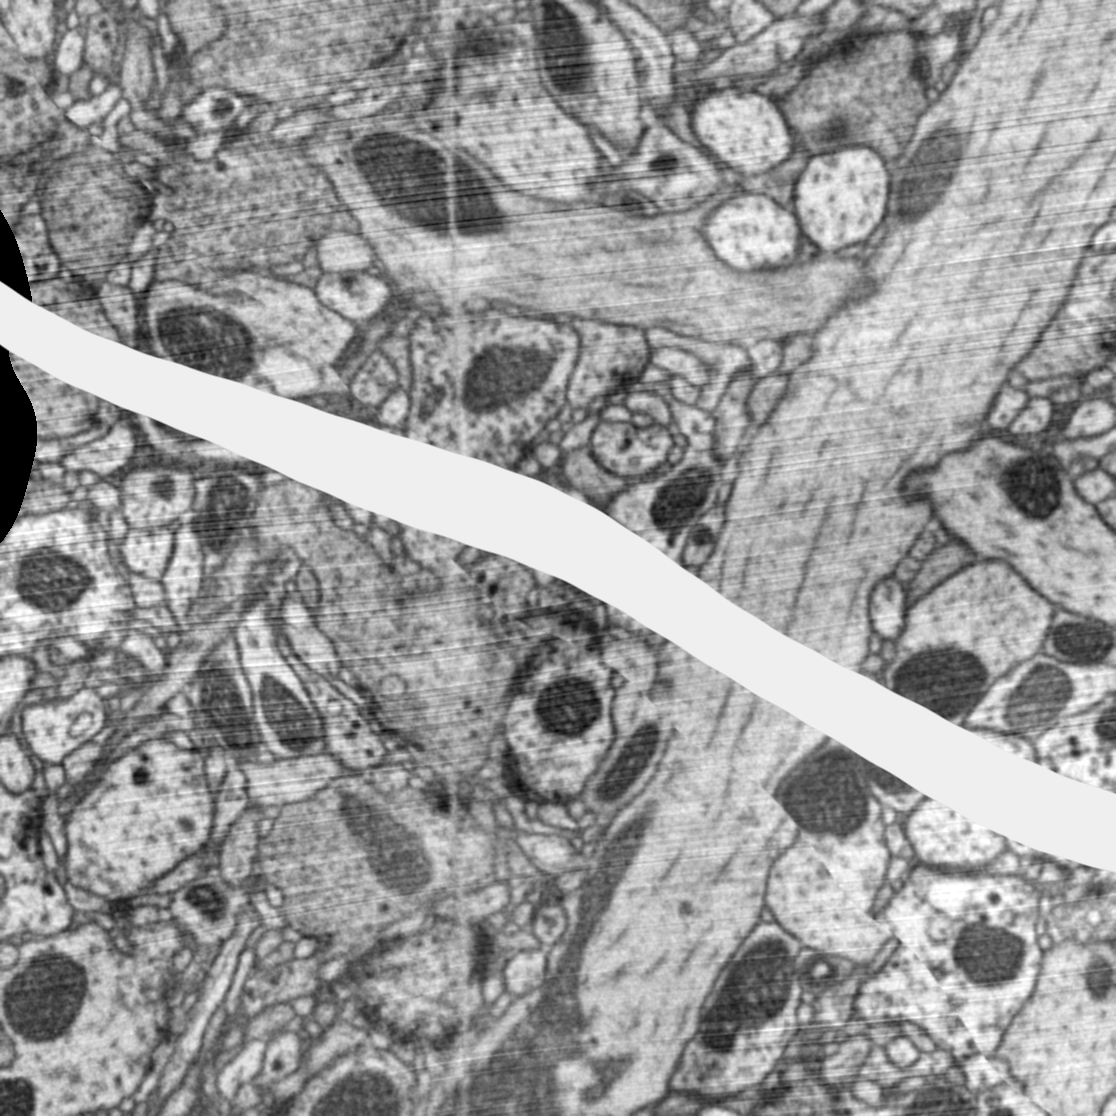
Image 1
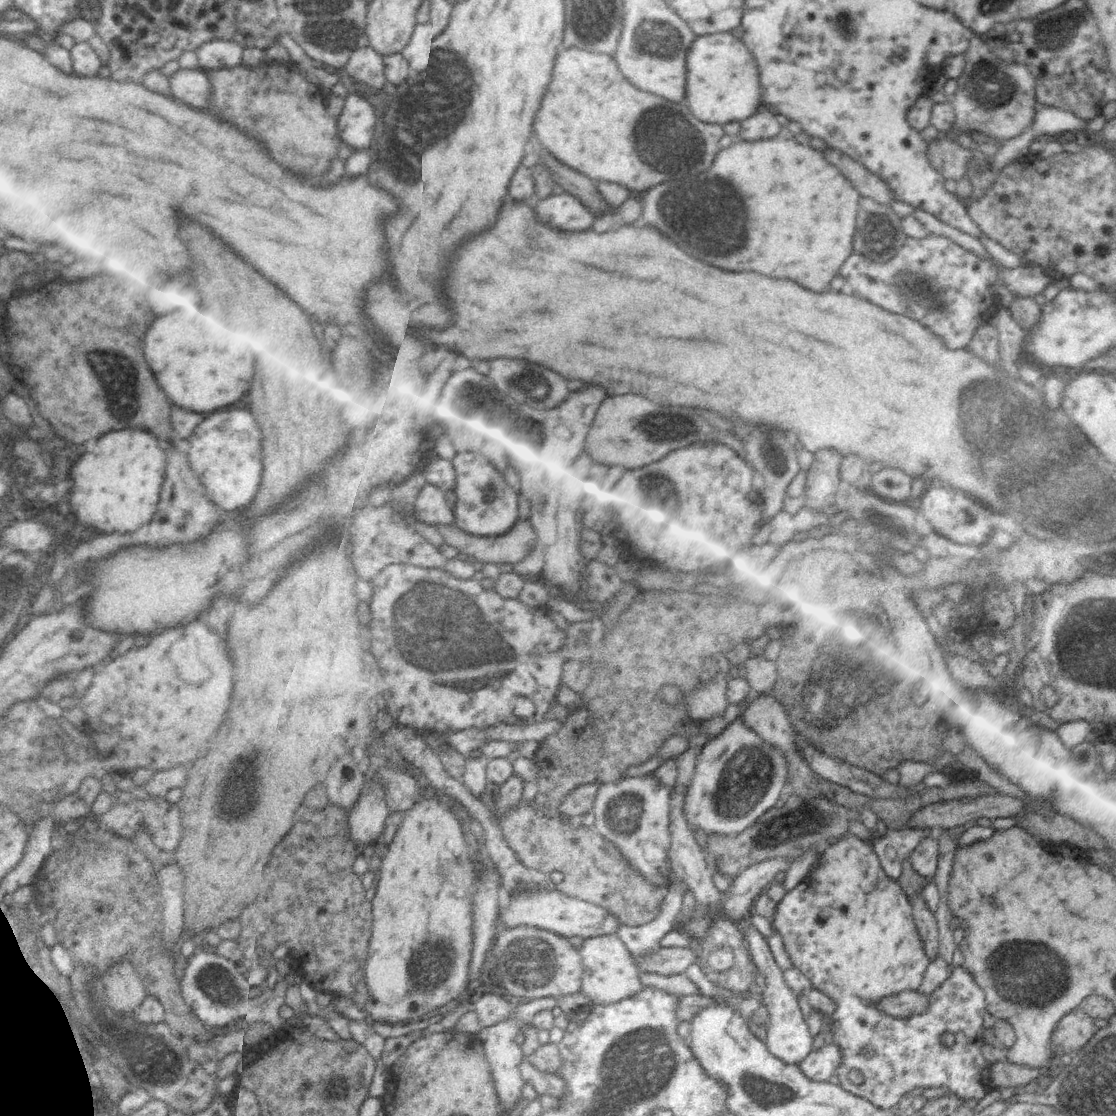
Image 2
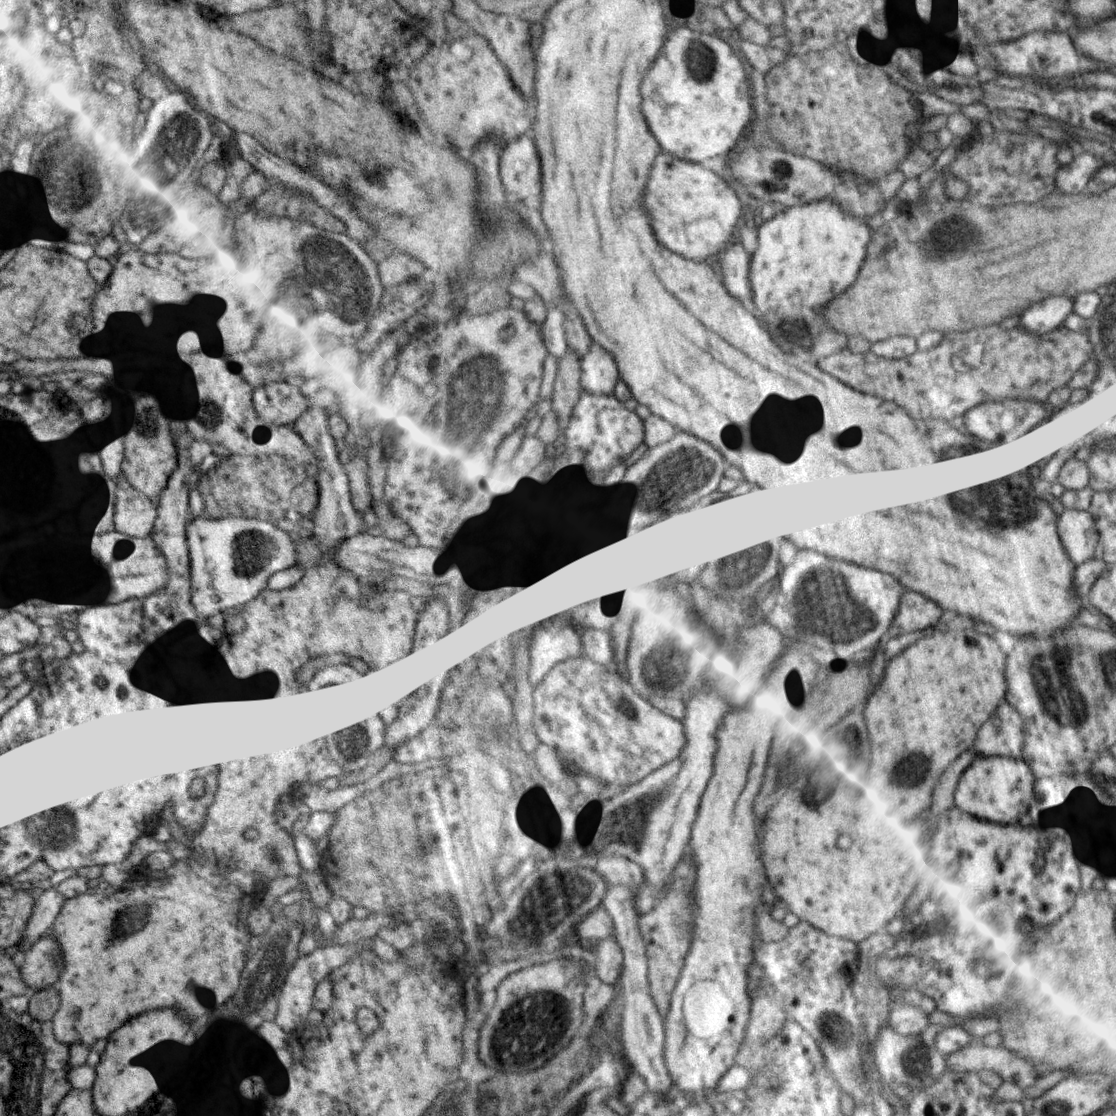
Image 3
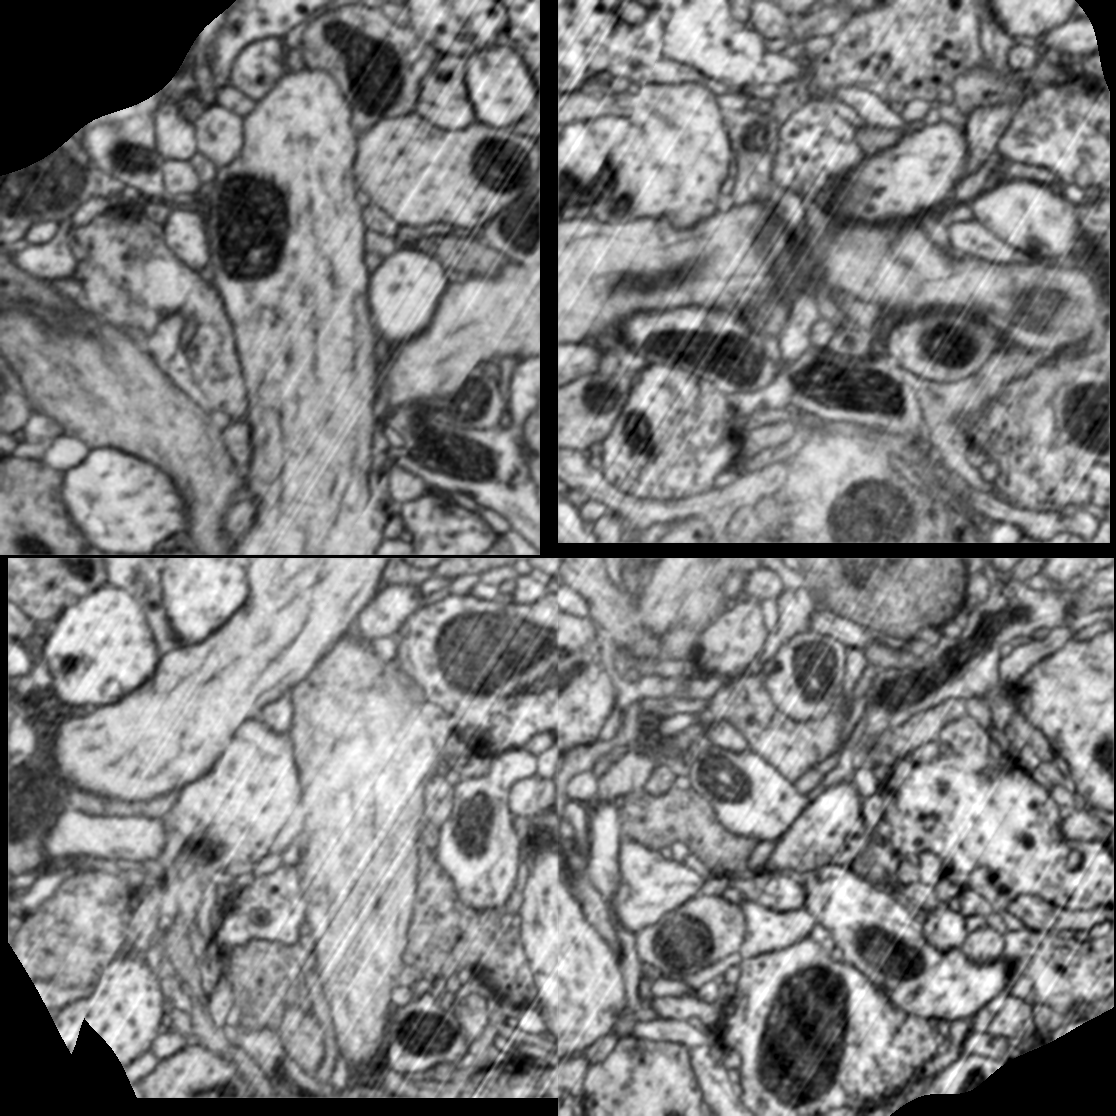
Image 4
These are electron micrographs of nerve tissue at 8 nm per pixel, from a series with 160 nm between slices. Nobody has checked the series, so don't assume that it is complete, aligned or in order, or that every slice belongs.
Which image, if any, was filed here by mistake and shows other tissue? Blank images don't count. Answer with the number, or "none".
none

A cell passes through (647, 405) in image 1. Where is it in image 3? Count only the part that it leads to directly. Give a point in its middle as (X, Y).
(600, 375)

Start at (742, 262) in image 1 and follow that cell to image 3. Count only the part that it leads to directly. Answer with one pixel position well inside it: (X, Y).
(694, 210)

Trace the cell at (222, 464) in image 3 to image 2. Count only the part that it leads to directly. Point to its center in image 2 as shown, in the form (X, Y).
(594, 870)

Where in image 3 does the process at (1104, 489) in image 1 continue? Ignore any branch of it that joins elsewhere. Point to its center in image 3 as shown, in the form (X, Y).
(1077, 528)

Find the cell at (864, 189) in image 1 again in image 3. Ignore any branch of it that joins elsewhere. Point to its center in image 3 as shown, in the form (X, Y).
(811, 253)

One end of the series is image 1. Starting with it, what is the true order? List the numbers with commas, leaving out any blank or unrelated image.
1, 2, 4, 3

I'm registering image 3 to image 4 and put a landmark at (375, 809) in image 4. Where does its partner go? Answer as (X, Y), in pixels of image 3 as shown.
(404, 210)

